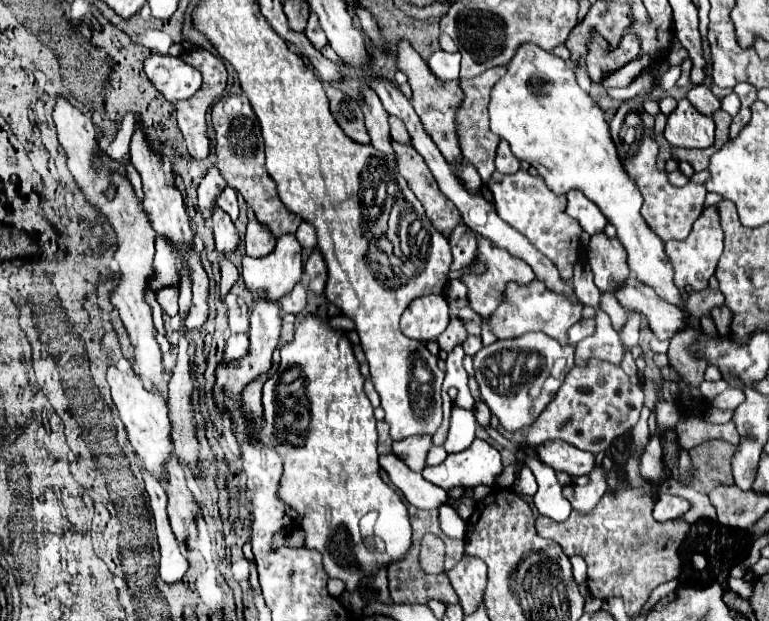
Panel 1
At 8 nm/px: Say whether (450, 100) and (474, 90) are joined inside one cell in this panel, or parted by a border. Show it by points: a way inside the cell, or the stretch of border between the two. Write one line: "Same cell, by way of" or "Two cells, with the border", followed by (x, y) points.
Two cells, with the border (460, 79), (460, 85), (464, 92), (464, 102), (459, 113), (456, 115), (456, 123), (464, 161)

